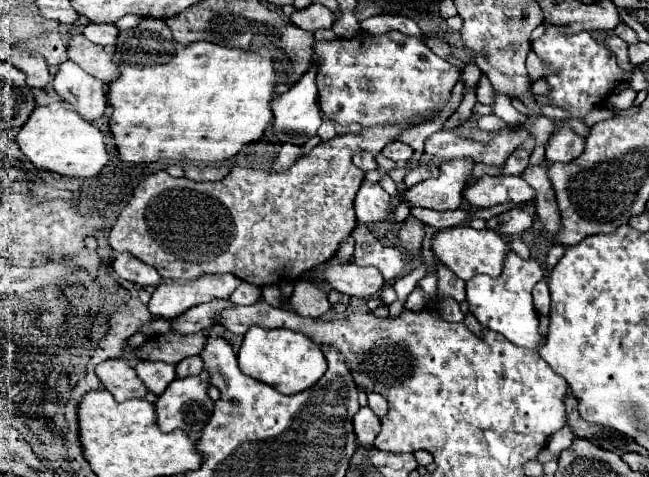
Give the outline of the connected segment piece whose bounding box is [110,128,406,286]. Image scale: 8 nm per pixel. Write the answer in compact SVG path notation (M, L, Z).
M362 128L358 134L334 136L278 174L232 168L220 182L194 182L188 178L172 178L166 170L154 172L136 186L130 202L120 212L116 226L110 230L110 246L116 252L128 252L144 264L154 266L162 278L192 280L202 274L230 272L254 286L292 284L304 272L330 260L340 242L350 236L356 226L354 196L364 180L364 172L352 164L352 156L362 150L376 156L404 130L406 128Z

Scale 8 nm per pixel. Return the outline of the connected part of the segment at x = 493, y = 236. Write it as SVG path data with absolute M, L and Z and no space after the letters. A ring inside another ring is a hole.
M456 226L456 228L446 228L434 234L432 238L432 252L436 258L452 270L458 278L468 282L476 274L488 274L488 276L500 276L502 272L502 262L510 246L500 238L498 232L494 230L474 230L470 226Z

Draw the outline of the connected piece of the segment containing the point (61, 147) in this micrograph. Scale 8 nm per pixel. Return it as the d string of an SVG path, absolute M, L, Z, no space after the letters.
M36 106L28 122L14 136L14 142L38 170L56 172L68 178L96 176L110 160L104 134L66 106Z

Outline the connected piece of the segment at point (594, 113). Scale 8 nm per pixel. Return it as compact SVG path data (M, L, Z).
M596 107L590 111L585 117L584 122L592 127L594 124L606 120L612 116L615 116L615 113L605 107Z

